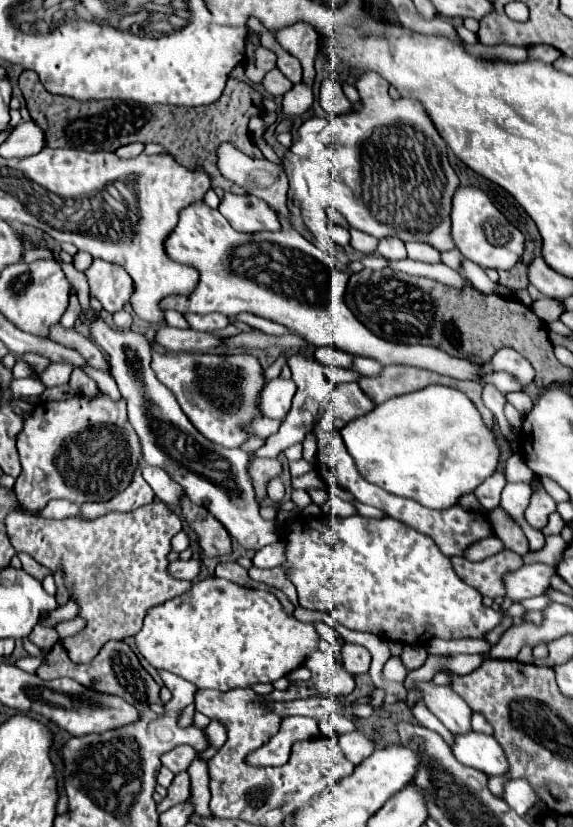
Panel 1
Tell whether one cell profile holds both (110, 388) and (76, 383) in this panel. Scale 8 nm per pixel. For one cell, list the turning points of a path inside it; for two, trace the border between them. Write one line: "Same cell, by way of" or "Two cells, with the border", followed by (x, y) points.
Two cells, with the border (82, 368), (97, 383), (99, 393)

